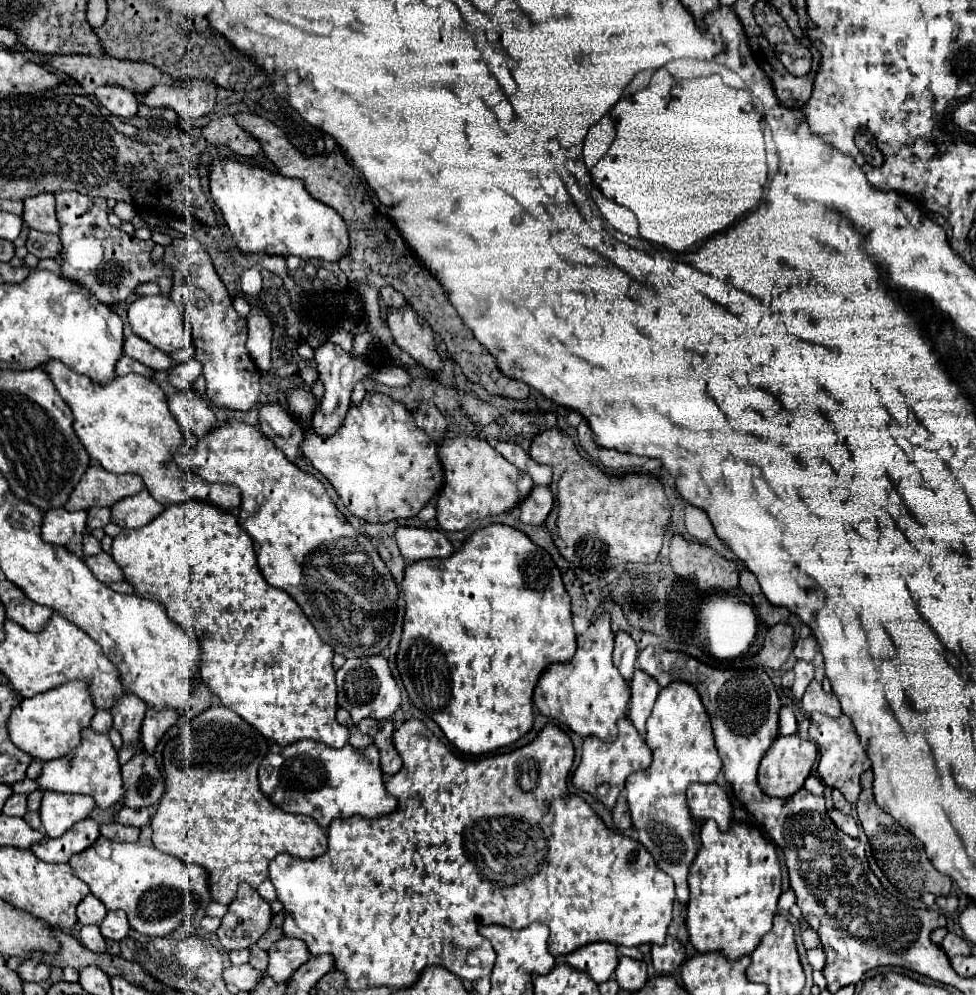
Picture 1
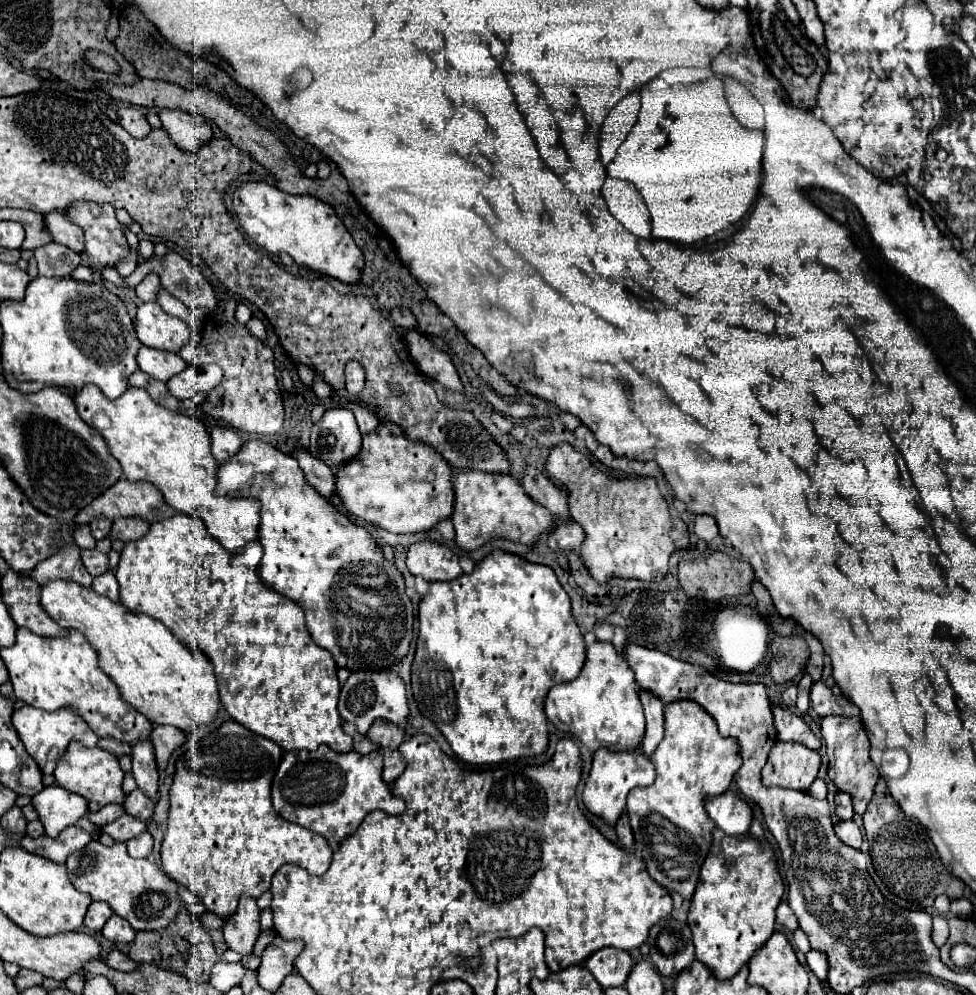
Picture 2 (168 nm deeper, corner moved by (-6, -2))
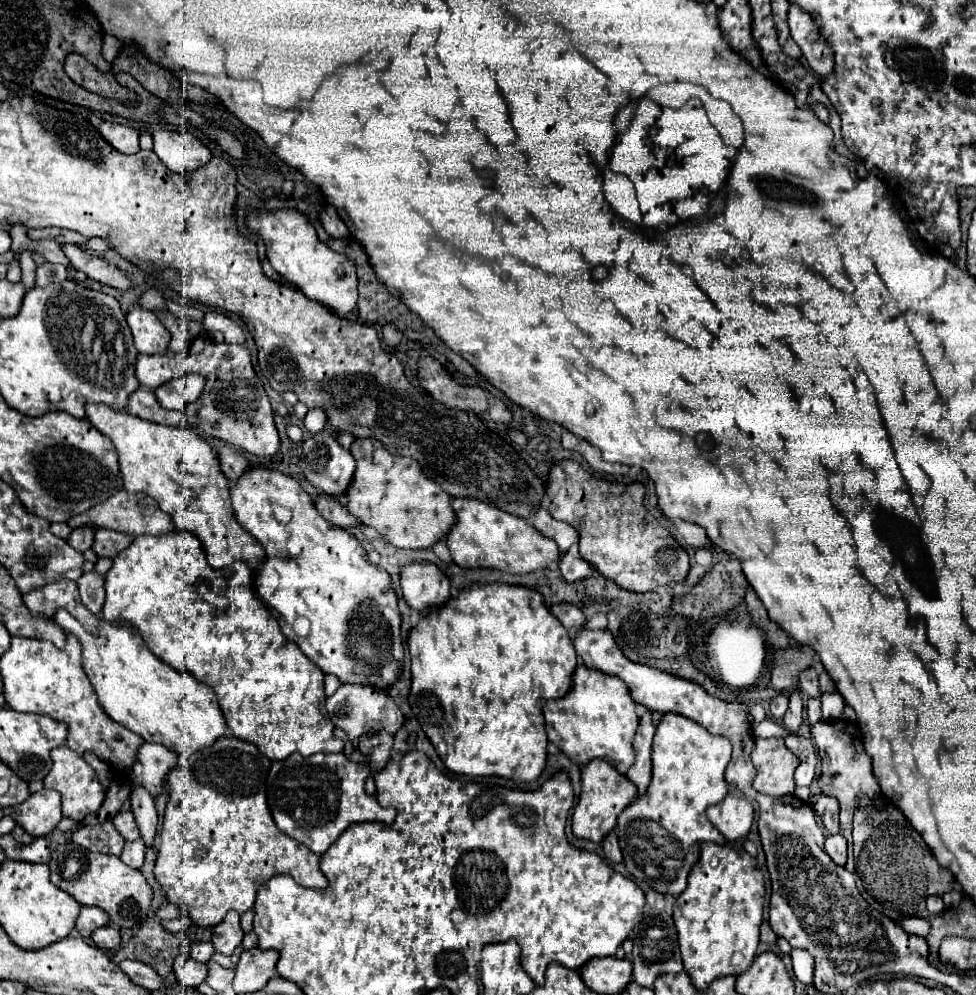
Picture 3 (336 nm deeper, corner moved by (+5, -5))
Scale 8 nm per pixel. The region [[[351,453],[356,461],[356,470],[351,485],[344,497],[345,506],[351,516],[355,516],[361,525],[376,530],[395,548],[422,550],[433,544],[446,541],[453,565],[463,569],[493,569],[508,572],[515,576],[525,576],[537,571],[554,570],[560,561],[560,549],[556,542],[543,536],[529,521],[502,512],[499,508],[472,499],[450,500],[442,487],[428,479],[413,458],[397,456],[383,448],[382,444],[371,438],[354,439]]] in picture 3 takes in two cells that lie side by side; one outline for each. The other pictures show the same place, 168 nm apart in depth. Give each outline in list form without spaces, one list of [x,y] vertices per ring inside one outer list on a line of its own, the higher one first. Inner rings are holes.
[[[371,438],[354,439],[351,453],[356,461],[356,470],[351,485],[344,497],[345,506],[351,516],[355,516],[361,525],[376,530],[386,541],[395,548],[410,548],[422,550],[431,548],[433,544],[448,537],[448,533],[457,522],[450,495],[442,487],[428,479],[420,467],[420,463],[413,458],[397,456],[383,448],[382,444]]]
[[[454,499],[452,506],[457,522],[445,541],[453,565],[463,569],[501,570],[515,576],[557,568],[561,556],[559,546],[538,532],[529,521],[478,500]]]

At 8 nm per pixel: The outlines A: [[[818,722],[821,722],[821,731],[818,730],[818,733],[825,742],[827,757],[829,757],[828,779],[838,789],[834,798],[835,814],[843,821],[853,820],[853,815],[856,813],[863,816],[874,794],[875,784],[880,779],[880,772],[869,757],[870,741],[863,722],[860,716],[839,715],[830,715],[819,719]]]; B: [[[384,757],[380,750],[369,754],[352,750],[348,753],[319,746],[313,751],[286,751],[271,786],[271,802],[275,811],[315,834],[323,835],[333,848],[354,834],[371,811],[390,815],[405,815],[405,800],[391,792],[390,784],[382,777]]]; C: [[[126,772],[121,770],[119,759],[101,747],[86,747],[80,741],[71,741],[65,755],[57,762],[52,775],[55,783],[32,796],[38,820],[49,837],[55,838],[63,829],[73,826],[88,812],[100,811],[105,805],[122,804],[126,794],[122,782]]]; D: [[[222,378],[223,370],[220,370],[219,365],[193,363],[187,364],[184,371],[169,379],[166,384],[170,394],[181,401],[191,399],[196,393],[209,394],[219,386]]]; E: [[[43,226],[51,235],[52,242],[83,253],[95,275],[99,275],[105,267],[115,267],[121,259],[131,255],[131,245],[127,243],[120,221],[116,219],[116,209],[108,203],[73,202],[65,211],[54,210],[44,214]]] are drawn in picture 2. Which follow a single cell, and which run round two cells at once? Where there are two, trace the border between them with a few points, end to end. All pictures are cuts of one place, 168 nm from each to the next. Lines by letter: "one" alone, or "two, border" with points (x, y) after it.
A: two, border (838, 791), (845, 791), (850, 796), (854, 813)
B: one
C: two, border (54, 784), (79, 794), (88, 804), (88, 811)
D: one
E: two, border (65, 211), (66, 216), (82, 230), (82, 252)

